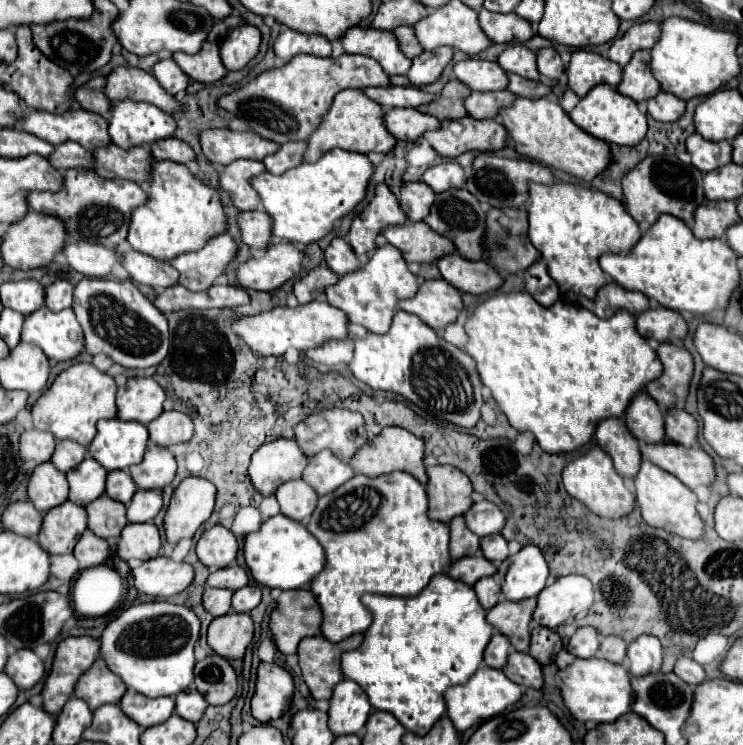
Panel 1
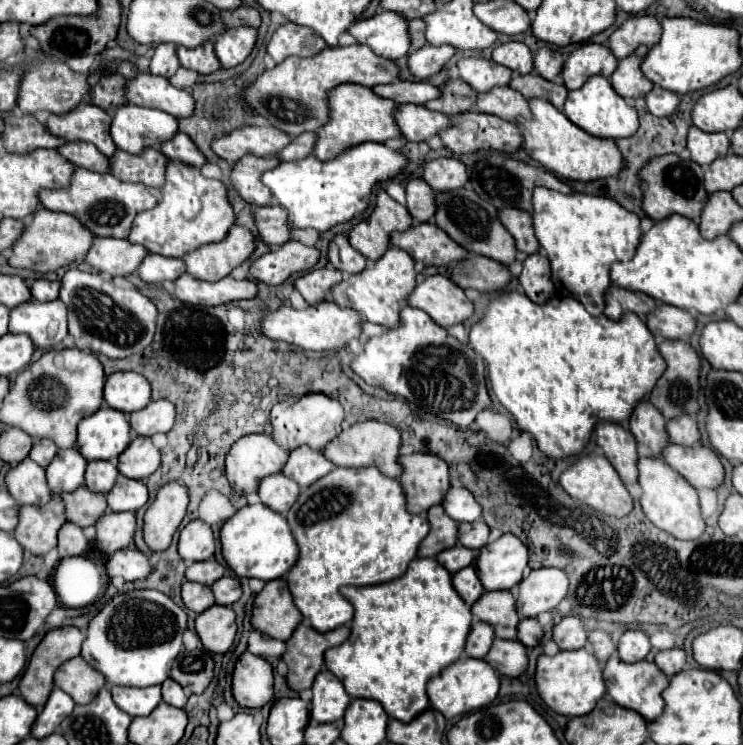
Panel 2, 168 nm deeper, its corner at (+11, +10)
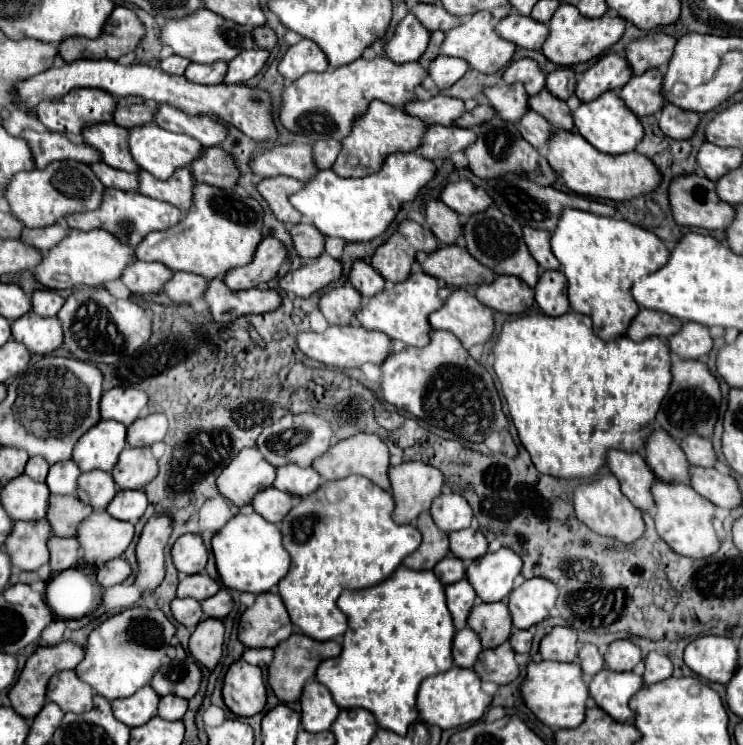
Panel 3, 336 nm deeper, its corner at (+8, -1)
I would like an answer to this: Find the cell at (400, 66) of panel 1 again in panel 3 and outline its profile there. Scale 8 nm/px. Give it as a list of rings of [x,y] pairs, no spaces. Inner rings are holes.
[[[408,13],[404,21],[396,25],[394,35],[384,41],[384,55],[394,63],[418,61],[428,47],[428,39],[430,31],[422,27],[422,23],[412,13]]]

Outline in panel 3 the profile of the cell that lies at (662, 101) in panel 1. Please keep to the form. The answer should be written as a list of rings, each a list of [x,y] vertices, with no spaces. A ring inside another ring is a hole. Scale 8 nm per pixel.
[[[664,103],[662,111],[658,113],[658,125],[664,131],[664,135],[672,139],[688,139],[692,131],[696,129],[700,121],[700,115],[694,111],[684,111],[672,103]]]

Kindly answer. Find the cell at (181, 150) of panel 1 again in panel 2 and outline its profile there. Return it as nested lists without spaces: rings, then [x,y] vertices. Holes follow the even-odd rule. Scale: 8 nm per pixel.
[[[179,132],[175,138],[165,142],[161,152],[171,160],[179,160],[179,162],[191,164],[195,168],[201,168],[207,164],[207,158],[201,154],[201,150],[197,146],[193,146],[189,136],[185,136],[183,132]]]

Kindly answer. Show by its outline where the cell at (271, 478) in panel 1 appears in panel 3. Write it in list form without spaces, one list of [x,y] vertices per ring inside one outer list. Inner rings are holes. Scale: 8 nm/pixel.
[[[256,447],[242,449],[218,477],[220,493],[236,507],[250,505],[254,495],[272,487],[276,467]]]

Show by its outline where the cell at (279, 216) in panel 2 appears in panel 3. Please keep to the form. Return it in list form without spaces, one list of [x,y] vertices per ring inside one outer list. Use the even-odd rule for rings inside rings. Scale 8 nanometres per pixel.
[[[296,223],[288,227],[288,233],[294,243],[294,251],[304,261],[312,261],[316,255],[322,253],[324,237],[310,225],[310,223]]]

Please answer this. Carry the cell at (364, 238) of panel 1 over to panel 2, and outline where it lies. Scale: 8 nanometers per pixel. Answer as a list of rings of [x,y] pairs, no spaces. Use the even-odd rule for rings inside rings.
[[[385,190],[377,194],[377,206],[373,214],[355,226],[349,234],[349,242],[369,260],[379,260],[389,248],[389,236],[393,232],[405,232],[413,226],[413,216],[405,206],[395,202]]]

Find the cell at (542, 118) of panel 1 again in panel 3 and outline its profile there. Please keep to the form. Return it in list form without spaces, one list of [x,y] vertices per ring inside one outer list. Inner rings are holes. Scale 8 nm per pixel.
[[[554,129],[552,137],[548,139],[546,159],[570,191],[588,197],[624,201],[624,199],[634,199],[642,193],[650,193],[652,189],[656,189],[656,183],[660,183],[660,175],[656,175],[656,167],[652,167],[652,163],[648,163],[644,155],[634,155],[634,151],[624,155],[604,155],[574,131]]]

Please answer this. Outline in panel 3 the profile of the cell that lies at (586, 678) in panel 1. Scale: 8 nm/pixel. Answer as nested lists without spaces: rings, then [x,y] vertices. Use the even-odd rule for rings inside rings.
[[[540,661],[528,665],[528,675],[522,683],[522,697],[528,709],[552,729],[572,729],[586,719],[586,703],[590,699],[588,685],[582,679],[582,667],[578,663]]]

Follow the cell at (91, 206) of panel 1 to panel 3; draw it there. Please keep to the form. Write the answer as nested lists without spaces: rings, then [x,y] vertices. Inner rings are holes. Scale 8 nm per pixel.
[[[104,189],[104,197],[102,197],[102,203],[100,203],[98,209],[66,215],[66,223],[68,223],[68,227],[82,229],[82,231],[104,229],[104,231],[112,233],[120,243],[136,247],[144,239],[144,235],[148,235],[150,231],[162,231],[162,229],[168,229],[168,227],[176,225],[180,221],[180,215],[182,213],[176,207],[172,207],[164,201],[152,199],[152,197],[144,197],[136,191]]]

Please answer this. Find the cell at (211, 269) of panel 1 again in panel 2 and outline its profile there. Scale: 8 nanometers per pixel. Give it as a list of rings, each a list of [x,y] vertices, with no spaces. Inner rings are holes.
[[[233,226],[219,244],[207,244],[183,256],[187,272],[199,280],[217,282],[241,266],[255,250],[255,234],[245,226]]]

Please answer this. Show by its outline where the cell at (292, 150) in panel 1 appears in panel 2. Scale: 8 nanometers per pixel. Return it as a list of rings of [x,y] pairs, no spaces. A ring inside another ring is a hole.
[[[303,132],[299,134],[289,146],[285,146],[277,158],[287,162],[287,160],[303,160],[305,156],[313,154],[313,144],[317,142],[317,134],[315,132]]]

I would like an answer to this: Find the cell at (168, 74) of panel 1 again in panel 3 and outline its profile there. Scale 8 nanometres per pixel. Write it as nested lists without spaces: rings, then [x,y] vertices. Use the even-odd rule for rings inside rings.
[[[170,55],[170,57],[166,57],[166,59],[160,61],[160,69],[162,69],[164,73],[184,75],[188,63],[190,63],[190,59],[184,59],[184,57],[178,57],[178,55]]]

